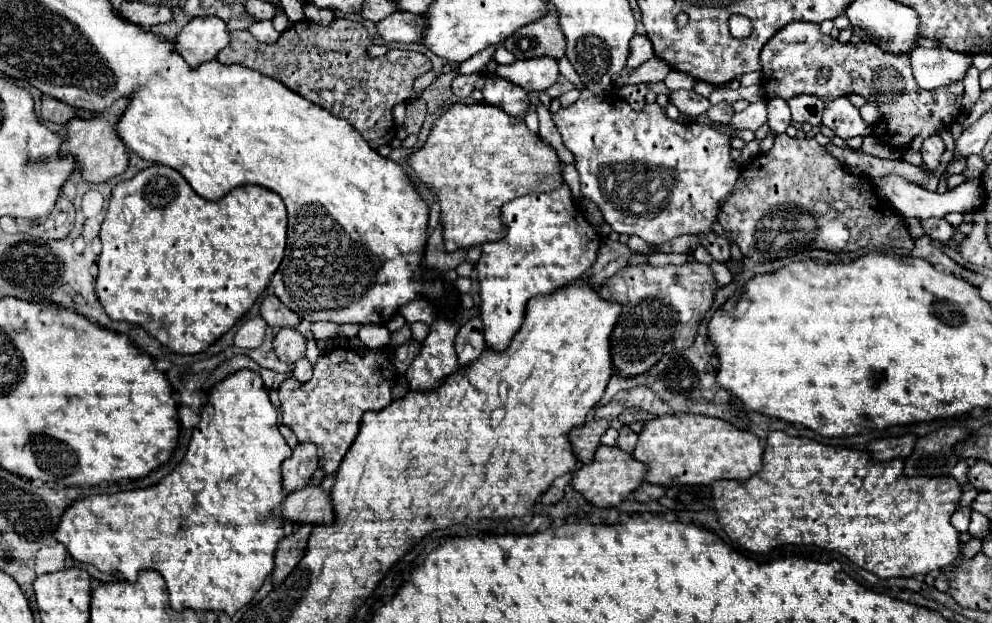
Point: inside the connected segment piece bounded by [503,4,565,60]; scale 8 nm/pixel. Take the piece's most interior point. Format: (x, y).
(542, 38)

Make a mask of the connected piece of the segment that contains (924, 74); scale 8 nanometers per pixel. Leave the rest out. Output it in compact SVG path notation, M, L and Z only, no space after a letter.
M917 46L911 52L911 66L917 84L925 90L947 86L965 78L973 64L973 56L953 52L949 48L923 48Z

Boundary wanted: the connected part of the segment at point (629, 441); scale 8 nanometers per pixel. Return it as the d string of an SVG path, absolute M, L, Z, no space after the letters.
M623 426L621 434L619 434L619 438L617 438L617 446L619 446L621 450L625 450L625 452L633 452L635 444L637 444L637 434L631 432L629 426Z

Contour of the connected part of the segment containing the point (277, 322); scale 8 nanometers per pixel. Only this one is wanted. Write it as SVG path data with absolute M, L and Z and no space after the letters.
M267 296L261 304L261 318L273 328L297 328L301 322L295 312L291 312L281 300L275 296Z

